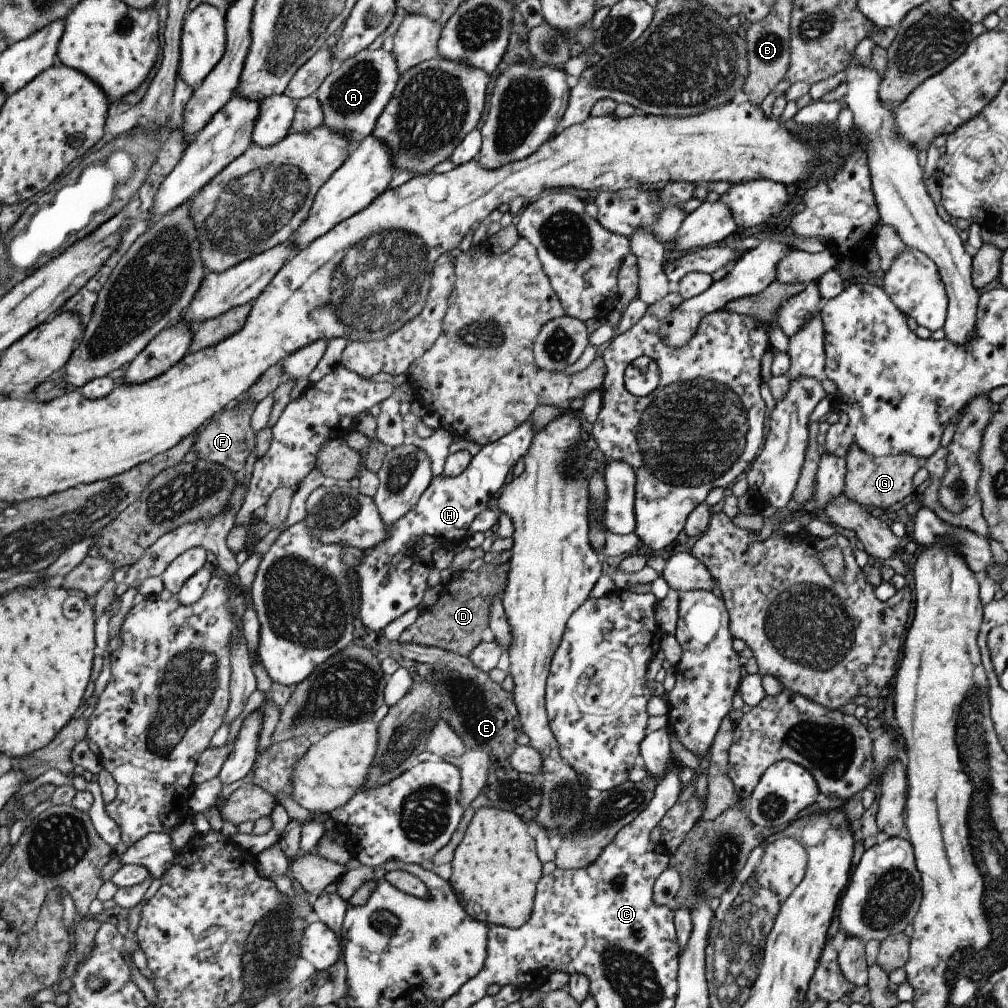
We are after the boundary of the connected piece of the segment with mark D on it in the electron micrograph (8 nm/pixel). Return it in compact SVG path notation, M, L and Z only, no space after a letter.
M497 561L483 563L483 565L473 571L465 569L452 574L442 585L440 595L435 604L422 610L415 622L405 632L401 632L399 642L415 642L418 645L439 647L456 655L467 657L471 649L474 649L481 642L479 640L481 632L488 627L488 620L490 619L491 599L497 594L501 594L506 583L506 574L506 564L499 564Z

